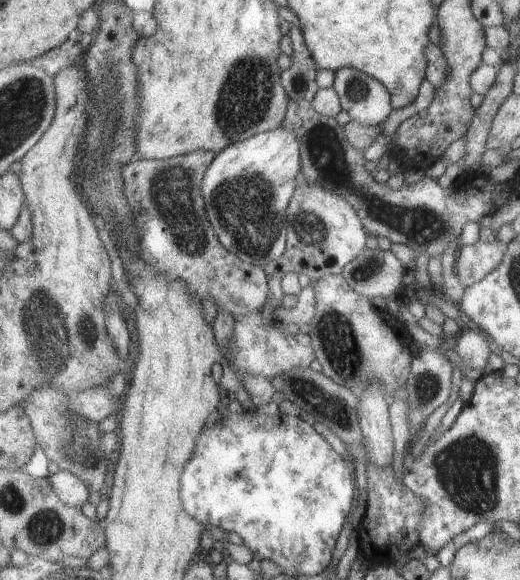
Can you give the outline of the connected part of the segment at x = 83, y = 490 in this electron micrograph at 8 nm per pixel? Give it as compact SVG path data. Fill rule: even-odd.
M59 469L47 479L51 483L53 491L57 493L57 497L60 497L70 506L82 506L91 495L91 489L88 485L69 471Z

